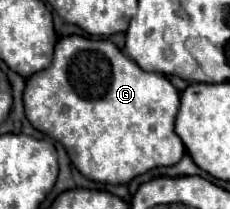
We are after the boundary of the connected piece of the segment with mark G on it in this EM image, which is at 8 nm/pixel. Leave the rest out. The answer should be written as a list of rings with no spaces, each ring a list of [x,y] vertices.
[[[82,35],[62,37],[56,43],[50,67],[26,79],[24,107],[30,123],[60,141],[74,167],[94,181],[130,183],[136,175],[160,165],[174,165],[184,155],[184,143],[174,131],[174,119],[180,107],[176,87],[162,73],[140,69],[110,39],[86,39]]]

